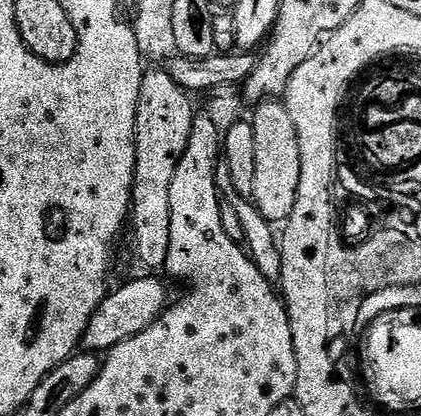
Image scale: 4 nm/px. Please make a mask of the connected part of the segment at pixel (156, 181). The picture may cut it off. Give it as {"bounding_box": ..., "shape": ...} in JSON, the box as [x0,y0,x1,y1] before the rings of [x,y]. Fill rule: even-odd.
{"bounding_box":[129,68,197,271],"shape":[[[148,68],[144,72],[135,120],[135,182],[131,192],[129,229],[135,232],[135,257],[147,271],[162,270],[167,264],[170,183],[189,143],[190,129],[197,114],[195,109],[191,110],[190,100],[187,90],[168,75],[166,68]]]}

